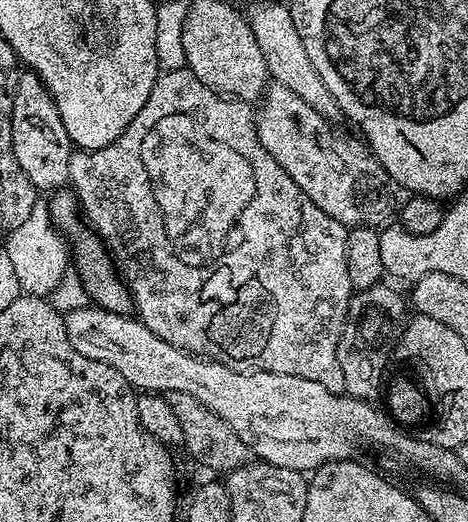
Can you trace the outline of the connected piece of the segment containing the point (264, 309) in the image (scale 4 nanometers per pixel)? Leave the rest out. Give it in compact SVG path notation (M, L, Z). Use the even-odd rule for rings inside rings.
M187 67L173 72L161 71L154 82L154 90L150 90L150 98L146 98L146 106L134 114L134 122L126 126L118 139L93 152L73 151L68 163L68 178L71 191L80 202L83 219L104 241L124 283L128 285L135 315L149 330L158 334L158 338L170 342L170 346L178 346L183 352L217 360L239 372L290 374L310 378L310 382L319 382L331 392L344 392L344 375L336 351L348 317L348 304L354 295L350 274L346 270L348 229L330 218L326 210L318 210L318 206L302 194L298 182L294 182L294 178L290 178L290 174L270 158L256 133L254 108L249 101L210 90L198 82ZM182 112L188 112L188 122L192 122L200 134L212 134L244 154L254 164L258 182L256 200L244 214L242 230L246 240L242 244L228 240L226 252L212 262L204 274L188 270L172 258L162 232L160 212L148 188L146 172L140 162L142 158L138 156L138 152L144 150L152 128L166 118L182 118Z

